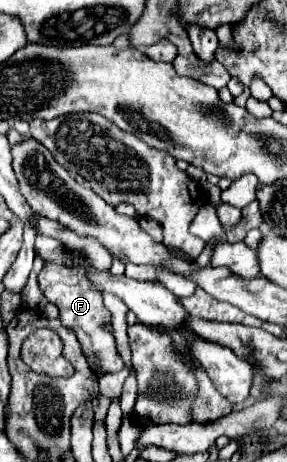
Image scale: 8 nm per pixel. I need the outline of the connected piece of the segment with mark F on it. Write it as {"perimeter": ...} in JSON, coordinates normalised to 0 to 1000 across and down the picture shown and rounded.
{"perimeter":[[[153,574],[132,595],[132,617],[153,643],[188,656],[209,669],[209,690],[230,708],[265,716],[265,729],[286,747],[286,760],[300,773],[341,768],[341,803],[348,807],[404,807],[404,799],[432,799],[432,781],[397,755],[397,729],[369,716],[355,716],[355,699],[383,695],[383,677],[355,656],[355,634],[341,634],[321,613],[307,613],[293,587],[244,587],[202,574]]]}

